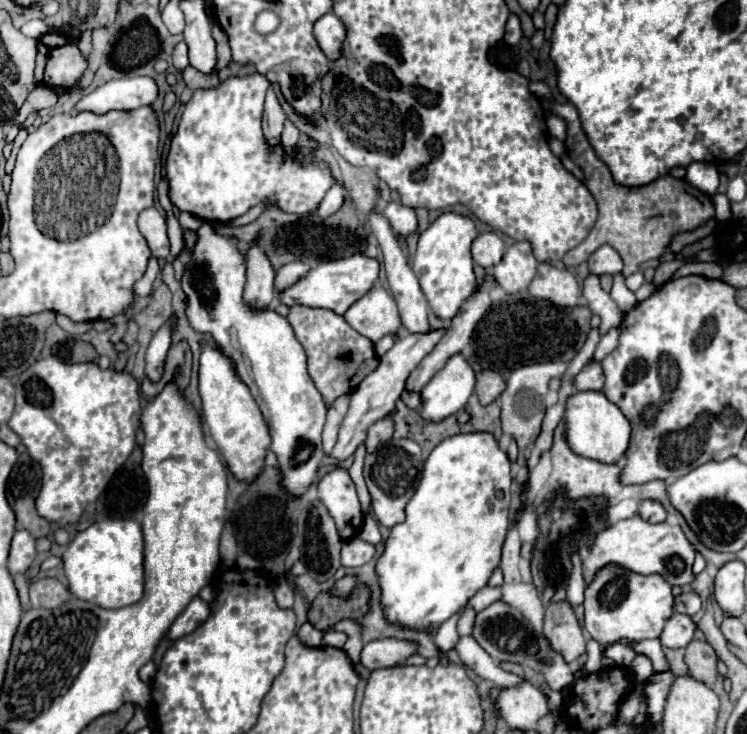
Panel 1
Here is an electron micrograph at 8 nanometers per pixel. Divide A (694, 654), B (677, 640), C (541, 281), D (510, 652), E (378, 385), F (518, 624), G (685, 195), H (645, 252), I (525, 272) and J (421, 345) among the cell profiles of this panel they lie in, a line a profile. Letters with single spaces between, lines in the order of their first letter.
A
B
C
D F
E J
G H
I

